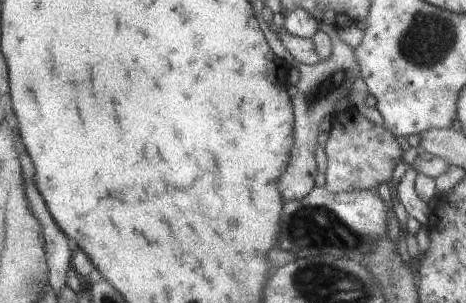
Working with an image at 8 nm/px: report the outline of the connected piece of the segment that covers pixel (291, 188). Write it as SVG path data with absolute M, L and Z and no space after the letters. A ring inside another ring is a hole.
M331 30L329 36L332 39L332 54L328 60L321 61L315 66L299 64L301 82L297 84L297 93L292 98L294 116L297 118L295 128L295 146L292 148L291 159L285 176L279 180L279 192L285 196L285 200L304 200L316 187L317 164L315 164L315 148L321 134L321 122L325 116L332 116L335 104L345 98L357 78L362 77L360 61L356 54L356 48L349 46L336 30Z

